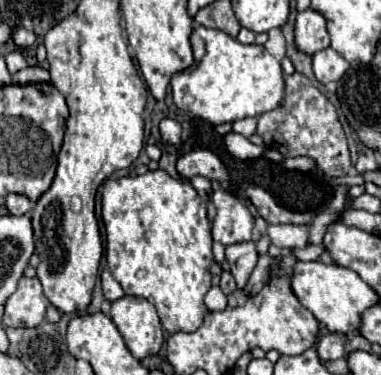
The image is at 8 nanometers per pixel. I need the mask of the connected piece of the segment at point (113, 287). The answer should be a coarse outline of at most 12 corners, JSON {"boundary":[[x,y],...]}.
{"boundary":[[108,268],[102,270],[102,292],[114,302],[124,296],[122,286]]}

